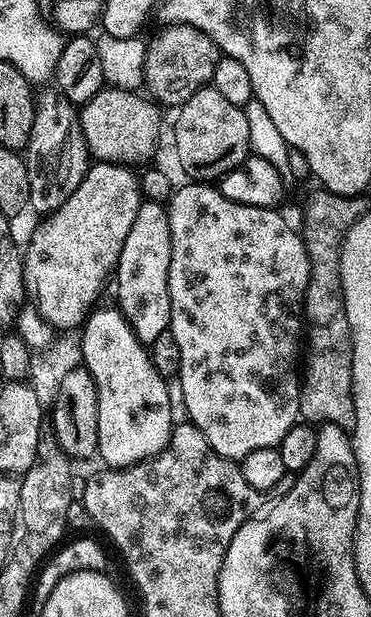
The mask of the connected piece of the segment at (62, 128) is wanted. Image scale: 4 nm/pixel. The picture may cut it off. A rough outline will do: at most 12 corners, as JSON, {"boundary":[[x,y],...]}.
{"boundary":[[37,99],[25,148],[30,210],[56,211],[89,152],[76,104]]}

